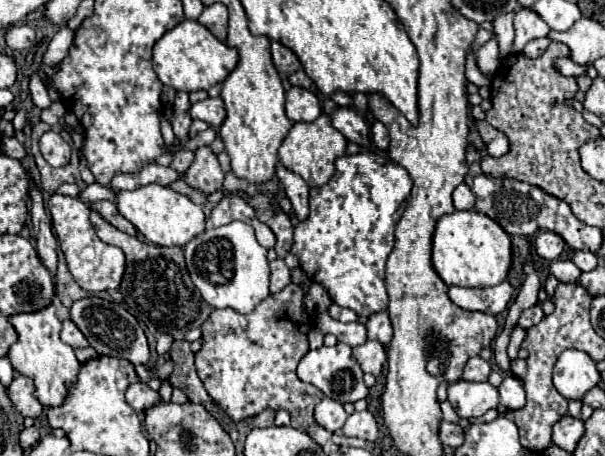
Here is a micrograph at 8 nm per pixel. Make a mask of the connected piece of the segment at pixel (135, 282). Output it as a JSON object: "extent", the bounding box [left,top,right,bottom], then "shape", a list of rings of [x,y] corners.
{"extent":[91,213,213,339],"shape":[[[91,213],[91,223],[97,237],[109,245],[117,245],[125,253],[125,275],[119,291],[129,307],[129,311],[143,323],[155,327],[159,333],[167,333],[173,339],[185,339],[189,329],[201,327],[209,317],[213,307],[203,301],[201,293],[193,285],[181,247],[159,247],[139,237],[131,237],[115,227],[111,227],[99,213]]]}

